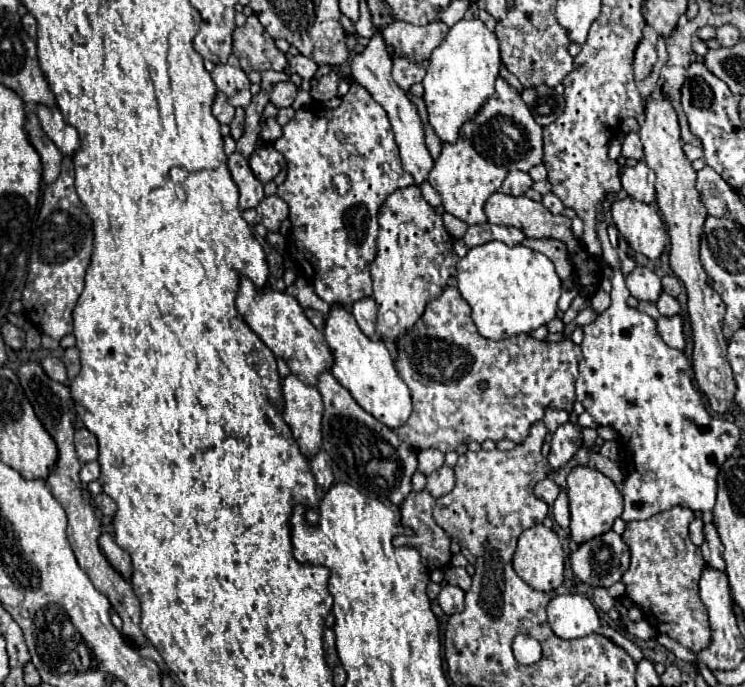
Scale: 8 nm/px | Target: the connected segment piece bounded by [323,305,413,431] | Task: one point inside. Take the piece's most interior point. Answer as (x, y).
(364, 367)

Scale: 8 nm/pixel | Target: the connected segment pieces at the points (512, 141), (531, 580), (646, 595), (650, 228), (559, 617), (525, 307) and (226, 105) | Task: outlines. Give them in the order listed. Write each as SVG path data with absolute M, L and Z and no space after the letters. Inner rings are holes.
M497 77L495 93L483 103L475 117L471 117L459 131L457 143L441 145L441 155L429 173L429 183L443 197L447 213L459 217L467 225L485 223L485 201L501 189L505 175L513 169L529 171L543 163L543 127L535 123L531 111L521 95L503 79ZM515 129L521 129L517 137Z
M533 525L525 529L519 537L515 555L513 555L513 567L515 573L533 589L553 593L561 583L563 583L563 545L553 529L547 529L545 525Z
M673 507L645 521L629 521L623 541L631 551L631 565L623 575L627 597L657 621L649 621L659 633L679 641L693 653L703 651L711 643L711 629L705 605L699 599L699 579L705 567L701 549L689 539L689 523L695 519L691 509Z
M625 197L611 205L611 215L633 251L643 253L651 261L657 261L665 253L669 235L655 207Z
M569 593L555 595L553 601L547 605L547 617L551 631L561 639L577 639L577 637L587 637L591 633L599 633L617 643L621 641L621 647L627 649L635 657L635 661L641 659L641 651L635 645L631 645L611 627L601 627L599 615L587 597L569 595Z
M491 241L469 249L457 265L457 281L461 297L471 305L471 317L477 331L487 339L531 333L557 315L561 279L543 253L523 245L507 247L501 241Z
M217 91L215 103L213 103L213 115L217 117L219 123L231 123L235 115L235 107L225 99L225 95L221 95L221 91Z

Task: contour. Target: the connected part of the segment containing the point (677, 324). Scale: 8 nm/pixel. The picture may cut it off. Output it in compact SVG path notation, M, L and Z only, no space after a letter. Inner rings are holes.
M673 315L673 317L659 317L657 319L657 331L661 339L675 349L685 347L685 335L683 335L683 317Z

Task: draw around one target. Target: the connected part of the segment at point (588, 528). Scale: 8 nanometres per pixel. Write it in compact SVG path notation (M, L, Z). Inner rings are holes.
M575 467L567 477L567 495L569 495L569 507L571 507L571 539L581 545L589 539L595 539L597 535L603 535L605 531L611 531L613 521L623 513L623 497L613 485L611 479L607 479L597 469L589 467Z

